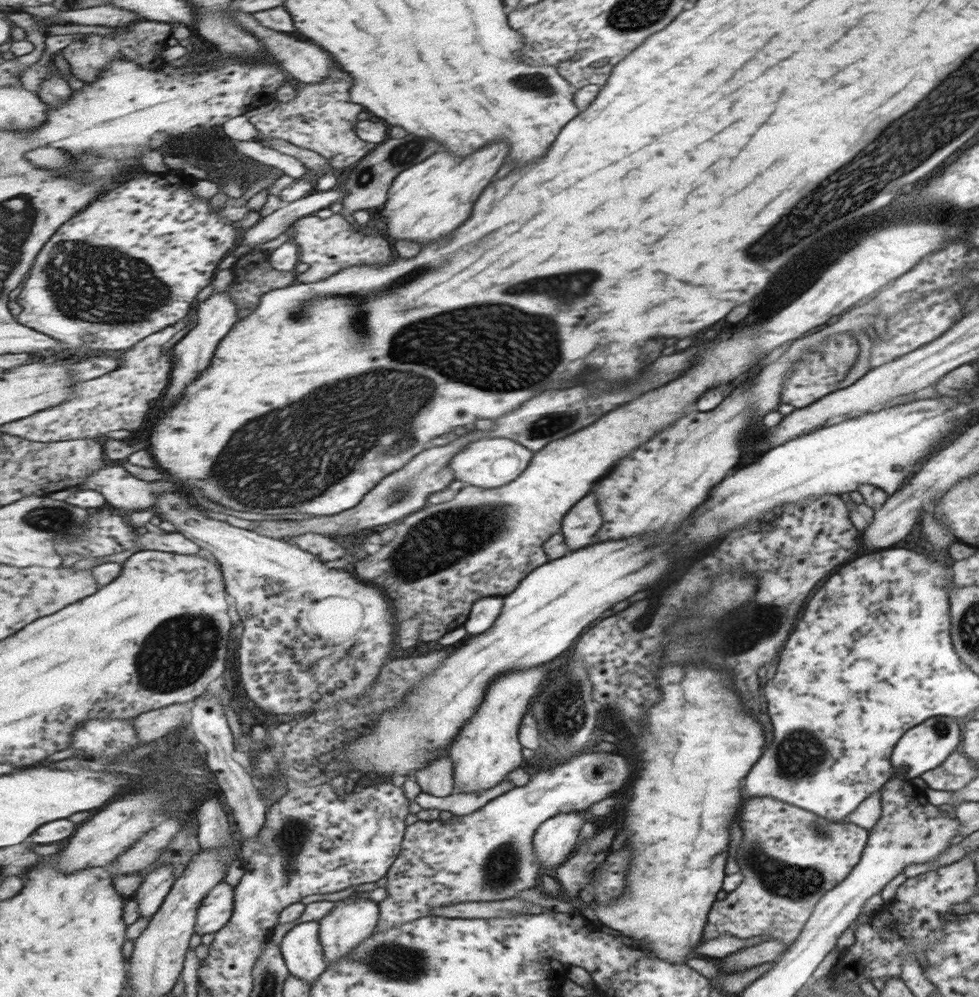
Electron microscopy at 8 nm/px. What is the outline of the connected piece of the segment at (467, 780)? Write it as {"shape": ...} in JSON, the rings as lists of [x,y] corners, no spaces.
{"shape":[[[549,663],[533,668],[514,670],[498,676],[487,688],[478,711],[463,726],[458,737],[450,744],[449,753],[454,762],[457,794],[484,791],[507,781],[507,774],[515,768],[526,767],[520,729],[533,698],[543,686]]]}

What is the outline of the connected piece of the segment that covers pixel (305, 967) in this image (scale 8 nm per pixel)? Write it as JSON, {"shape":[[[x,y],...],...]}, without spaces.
{"shape":[[[319,921],[294,926],[280,947],[290,974],[306,981],[320,977],[328,967],[319,926]]]}

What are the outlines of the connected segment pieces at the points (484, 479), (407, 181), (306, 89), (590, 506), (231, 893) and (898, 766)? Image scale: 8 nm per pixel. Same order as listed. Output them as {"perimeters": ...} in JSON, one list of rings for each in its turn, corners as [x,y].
{"perimeters":[[[[483,438],[469,444],[451,460],[451,470],[457,480],[465,480],[465,484],[481,488],[499,488],[521,477],[534,460],[535,450],[509,440],[509,438]]],[[[493,142],[491,146],[485,146],[483,150],[477,150],[465,158],[459,158],[451,152],[439,152],[425,162],[401,172],[389,192],[389,202],[383,209],[383,217],[387,218],[389,224],[389,234],[397,240],[409,238],[419,244],[429,244],[441,236],[451,234],[471,216],[475,202],[493,182],[507,156],[510,156],[511,149],[509,142]]],[[[335,68],[325,84],[297,84],[295,100],[287,102],[283,106],[275,106],[275,110],[255,110],[255,116],[251,122],[259,128],[259,138],[265,147],[272,146],[274,140],[287,140],[322,154],[328,158],[332,166],[337,168],[349,168],[353,164],[363,160],[371,150],[375,150],[375,144],[369,144],[361,139],[356,132],[359,124],[359,114],[365,110],[361,104],[351,102],[351,88],[353,78]]],[[[589,494],[583,502],[579,501],[579,506],[575,506],[575,510],[571,510],[571,514],[567,514],[563,522],[563,534],[567,538],[569,548],[577,551],[591,544],[601,522],[603,520],[597,510],[597,498],[595,494]]],[[[223,882],[211,890],[207,899],[199,906],[196,933],[201,936],[211,932],[218,933],[227,927],[234,914],[235,888],[236,886]]],[[[941,716],[931,718],[931,722],[921,722],[919,726],[907,730],[907,734],[903,734],[903,742],[895,746],[895,758],[891,758],[891,762],[895,762],[895,778],[912,779],[931,769],[937,769],[955,750],[957,744],[959,726],[953,718]]]]}

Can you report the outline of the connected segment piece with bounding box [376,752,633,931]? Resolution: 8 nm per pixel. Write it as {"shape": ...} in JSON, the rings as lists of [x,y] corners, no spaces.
{"shape":[[[595,752],[577,754],[572,759],[556,767],[531,773],[530,781],[522,786],[512,788],[507,794],[490,800],[483,808],[466,814],[452,815],[446,821],[417,821],[406,830],[402,844],[402,853],[390,868],[386,876],[387,900],[379,903],[380,920],[377,931],[389,931],[399,925],[419,921],[430,916],[430,911],[439,906],[459,904],[459,902],[492,902],[514,898],[523,890],[539,884],[542,862],[535,850],[534,836],[538,828],[550,818],[561,813],[588,810],[596,802],[610,797],[619,788],[631,781],[633,768],[623,756]]]}

